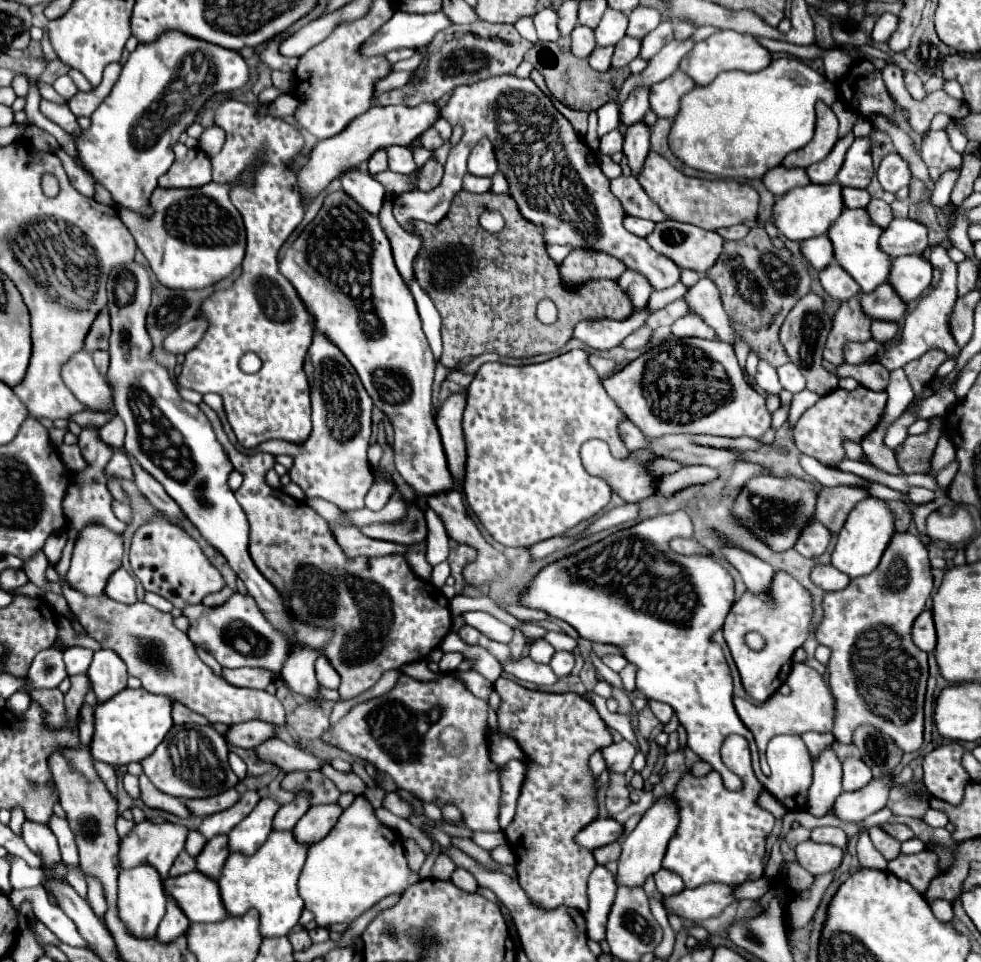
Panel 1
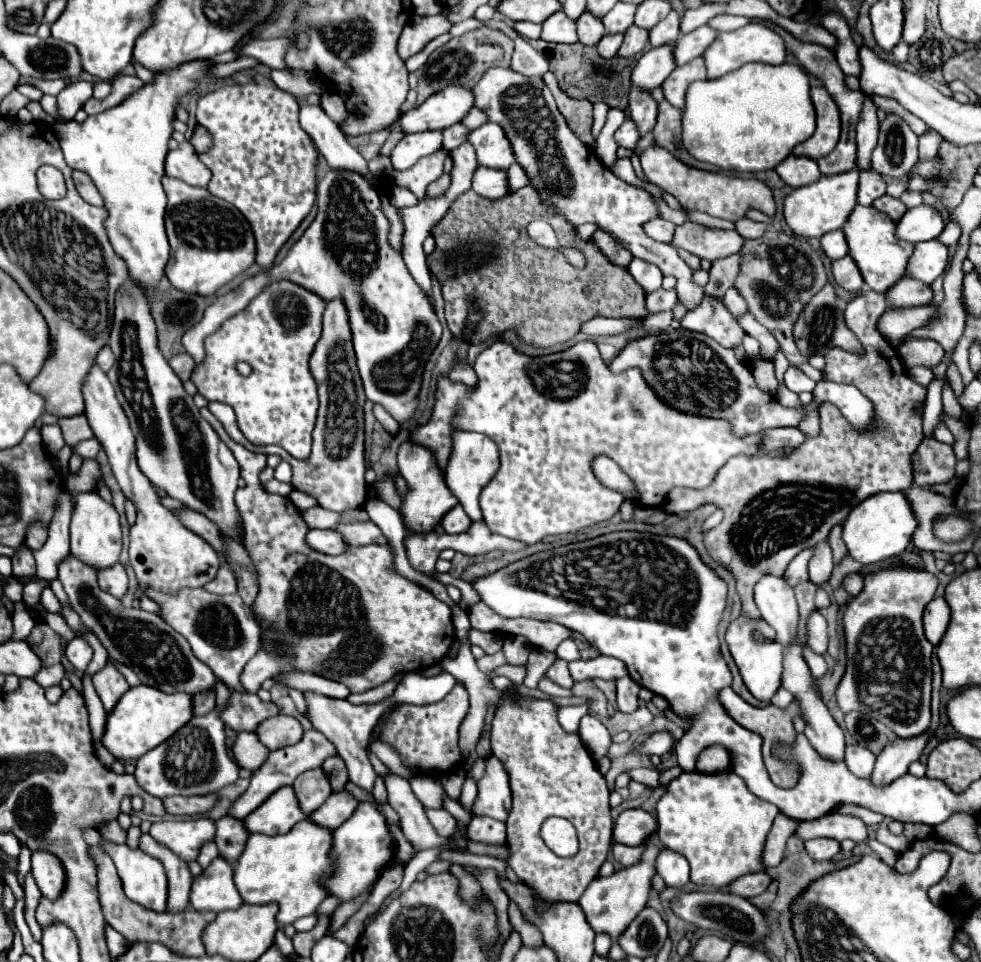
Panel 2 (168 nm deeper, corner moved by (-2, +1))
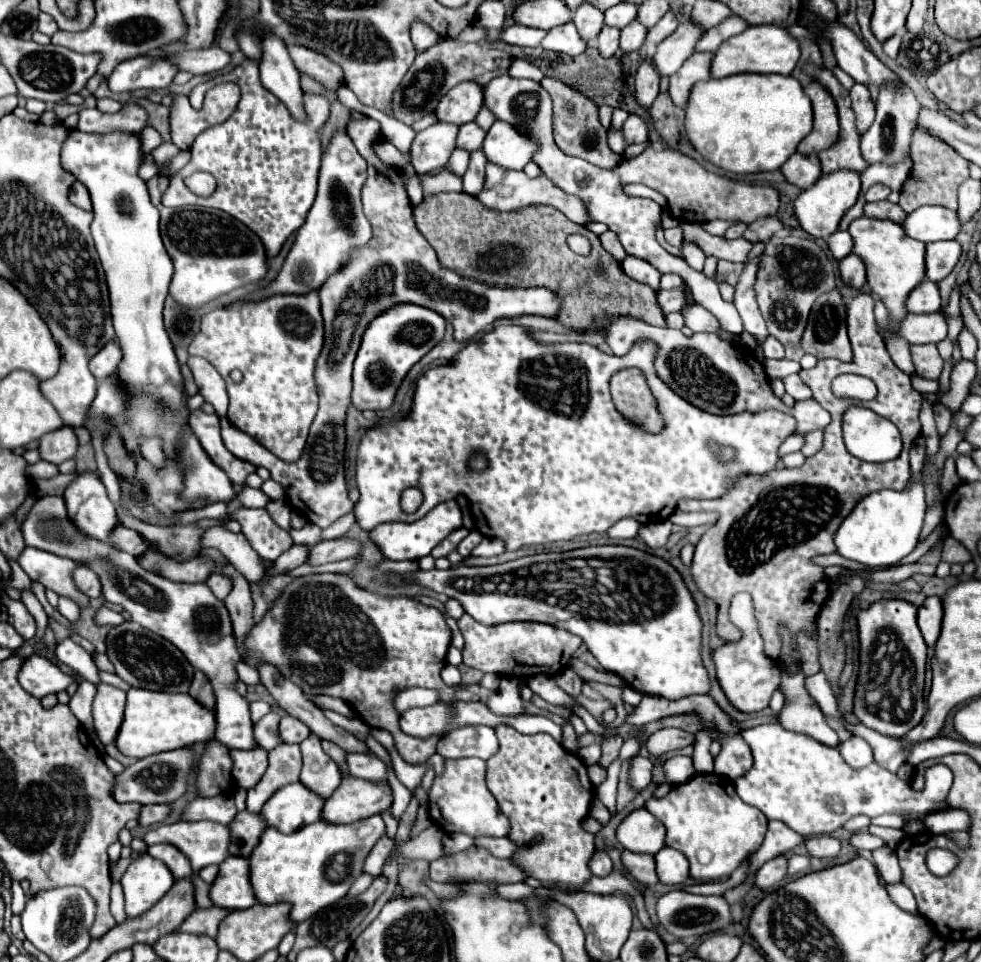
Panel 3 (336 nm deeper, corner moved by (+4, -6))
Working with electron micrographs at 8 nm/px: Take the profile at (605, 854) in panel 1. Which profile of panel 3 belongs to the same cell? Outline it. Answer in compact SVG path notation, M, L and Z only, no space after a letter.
M622 851L622 865L624 865L624 871L638 883L644 883L646 887L658 883L654 855L638 855L630 851Z

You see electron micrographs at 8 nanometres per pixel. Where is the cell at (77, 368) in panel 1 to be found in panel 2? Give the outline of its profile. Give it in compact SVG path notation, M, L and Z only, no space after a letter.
M92 366L92 372L88 374L82 392L86 400L84 414L90 422L90 428L106 450L108 462L124 496L128 500L134 500L138 512L138 520L130 528L130 562L134 566L138 582L152 584L154 588L160 588L164 592L178 592L180 588L202 588L204 584L214 580L220 568L218 554L206 540L188 530L172 510L162 506L158 490L140 472L136 464L136 438L130 430L128 418L120 402L114 396L114 388L108 376L98 366Z

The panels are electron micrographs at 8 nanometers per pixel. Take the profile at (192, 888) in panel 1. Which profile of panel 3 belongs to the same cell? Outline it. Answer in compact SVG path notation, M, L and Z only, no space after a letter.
M228 857L226 863L220 863L220 871L210 885L210 899L216 907L228 911L246 909L256 903L248 881L248 859Z

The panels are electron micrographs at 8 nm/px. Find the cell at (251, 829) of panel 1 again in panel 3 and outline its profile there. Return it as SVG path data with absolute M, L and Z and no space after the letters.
M292 783L278 789L266 807L262 807L260 815L266 819L268 827L288 835L308 823L318 821L322 803L324 801L308 791L302 783Z

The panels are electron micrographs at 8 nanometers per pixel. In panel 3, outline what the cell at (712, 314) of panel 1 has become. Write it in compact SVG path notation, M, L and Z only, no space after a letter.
M684 243L682 246L684 260L696 271L702 272L706 256L702 250L694 243Z

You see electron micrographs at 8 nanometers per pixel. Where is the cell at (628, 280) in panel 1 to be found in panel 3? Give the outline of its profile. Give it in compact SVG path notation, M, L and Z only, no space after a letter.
M626 257L622 261L622 269L628 277L632 277L638 283L646 283L648 287L652 287L654 291L658 291L658 283L660 283L660 273L646 261L638 259L638 257Z

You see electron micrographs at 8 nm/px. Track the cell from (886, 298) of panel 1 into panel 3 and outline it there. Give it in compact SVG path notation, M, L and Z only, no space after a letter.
M924 279L920 281L906 299L908 313L934 313L940 311L940 295L938 285Z

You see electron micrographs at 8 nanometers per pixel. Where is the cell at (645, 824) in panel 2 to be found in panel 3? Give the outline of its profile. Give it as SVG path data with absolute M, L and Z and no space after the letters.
M636 809L618 825L616 841L632 853L654 855L664 847L664 827L646 809Z

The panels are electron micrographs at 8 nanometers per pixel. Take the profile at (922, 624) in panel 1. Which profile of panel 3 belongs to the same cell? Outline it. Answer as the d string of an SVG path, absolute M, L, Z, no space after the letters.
M928 597L924 605L918 609L918 627L922 631L922 637L932 651L938 637L940 637L940 627L942 627L942 603L940 597Z

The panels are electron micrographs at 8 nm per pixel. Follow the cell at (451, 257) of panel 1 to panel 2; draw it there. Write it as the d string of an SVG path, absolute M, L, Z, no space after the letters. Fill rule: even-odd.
M534 186L520 188L500 200L488 200L478 196L474 190L468 190L452 202L444 218L432 228L432 236L436 238L436 250L428 256L428 268L436 274L436 278L442 284L442 294L446 302L444 310L446 310L446 322L450 332L456 338L462 338L462 328L464 328L470 300L476 300L484 308L484 320L480 322L478 330L472 334L472 340L470 340L472 344L482 342L492 334L514 328L520 334L520 338L528 344L554 346L580 332L580 316L582 316L582 324L594 318L596 314L606 318L636 318L636 320L644 320L648 316L648 310L644 304L644 290L630 276L630 272L622 266L612 264L592 240L582 240L578 236L576 226L572 226L564 216L560 216L550 204L540 200L540 192ZM532 220L546 220L554 228L556 238L562 246L574 246L574 248L578 246L580 250L584 250L586 266L578 270L572 264L568 264L568 260L560 250L538 246L526 232L526 226Z

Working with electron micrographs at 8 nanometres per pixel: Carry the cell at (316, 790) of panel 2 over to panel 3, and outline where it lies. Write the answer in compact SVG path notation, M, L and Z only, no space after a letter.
M310 733L310 739L304 739L300 743L302 755L304 755L304 767L300 775L300 783L308 789L312 789L318 797L328 799L332 791L340 785L340 769L338 765L322 751L318 735Z

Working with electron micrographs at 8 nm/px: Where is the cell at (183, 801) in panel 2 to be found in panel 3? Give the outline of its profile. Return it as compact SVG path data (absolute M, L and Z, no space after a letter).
M144 805L140 811L140 825L162 823L170 815L170 805Z

